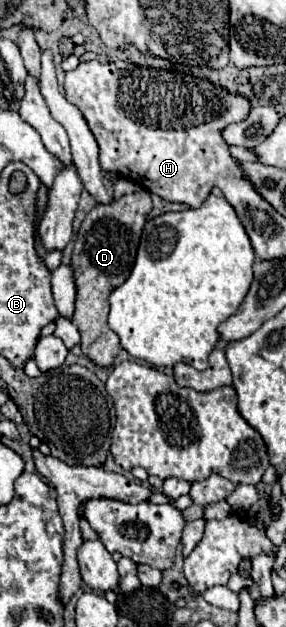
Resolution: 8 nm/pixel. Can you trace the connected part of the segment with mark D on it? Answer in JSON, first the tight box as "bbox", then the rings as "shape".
{"bbox":[73,190,153,366],"shape":[[[147,190],[125,194],[121,200],[113,204],[97,204],[83,220],[75,250],[73,250],[73,272],[75,272],[75,286],[77,286],[77,300],[75,300],[75,316],[73,324],[81,332],[81,350],[87,354],[97,366],[111,366],[115,356],[119,354],[119,338],[107,326],[109,314],[109,294],[113,288],[121,286],[135,264],[137,246],[141,238],[141,230],[147,222],[149,212],[153,210],[151,194]]]}

